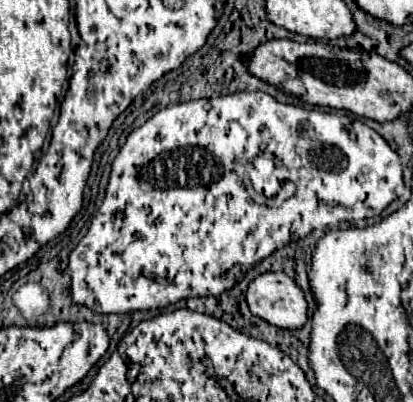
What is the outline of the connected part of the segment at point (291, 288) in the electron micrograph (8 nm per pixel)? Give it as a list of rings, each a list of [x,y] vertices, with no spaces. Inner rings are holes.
[[[264,272],[256,280],[250,282],[246,292],[246,302],[254,316],[286,330],[298,330],[308,320],[308,302],[304,298],[302,288],[284,272]]]

